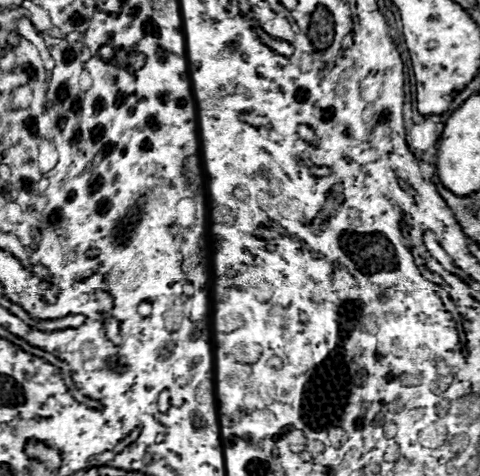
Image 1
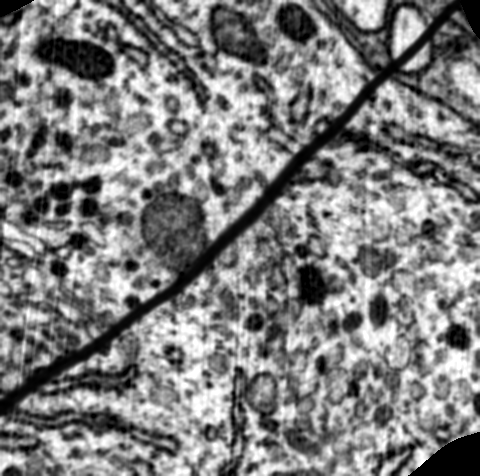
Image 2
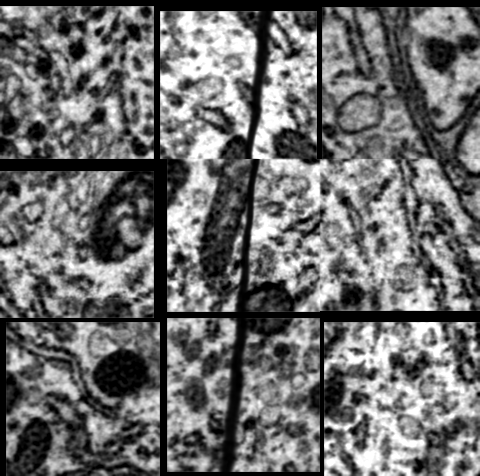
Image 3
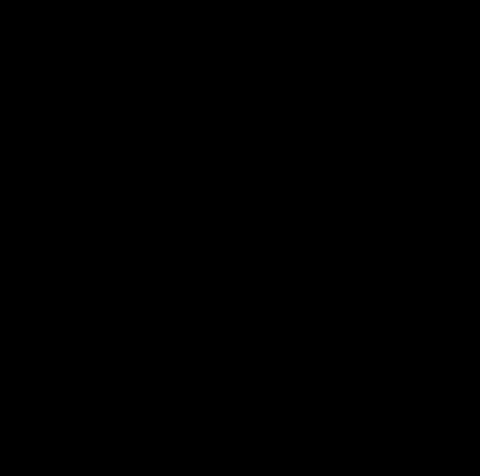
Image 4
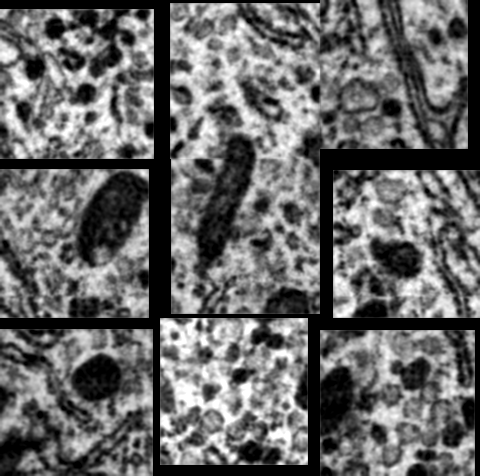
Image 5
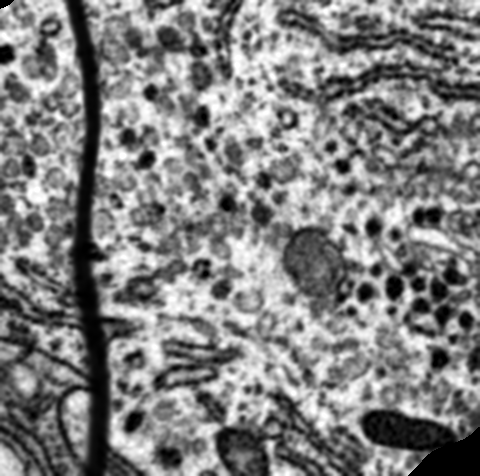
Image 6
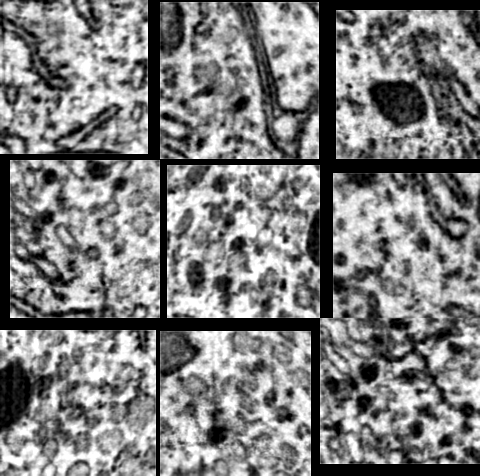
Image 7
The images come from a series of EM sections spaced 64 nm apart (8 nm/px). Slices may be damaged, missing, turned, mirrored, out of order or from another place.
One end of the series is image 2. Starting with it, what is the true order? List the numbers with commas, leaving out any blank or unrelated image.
2, 6, 7, 1, 5, 3

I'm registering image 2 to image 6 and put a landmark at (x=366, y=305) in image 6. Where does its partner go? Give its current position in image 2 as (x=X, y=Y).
(x=120, y=188)

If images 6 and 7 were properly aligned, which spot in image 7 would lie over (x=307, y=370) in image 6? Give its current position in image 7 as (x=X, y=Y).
(x=406, y=270)

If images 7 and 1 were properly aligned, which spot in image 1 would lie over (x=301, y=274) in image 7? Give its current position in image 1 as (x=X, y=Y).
(x=294, y=439)

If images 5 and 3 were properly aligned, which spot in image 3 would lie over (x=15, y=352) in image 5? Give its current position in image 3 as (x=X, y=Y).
(x=36, y=345)

